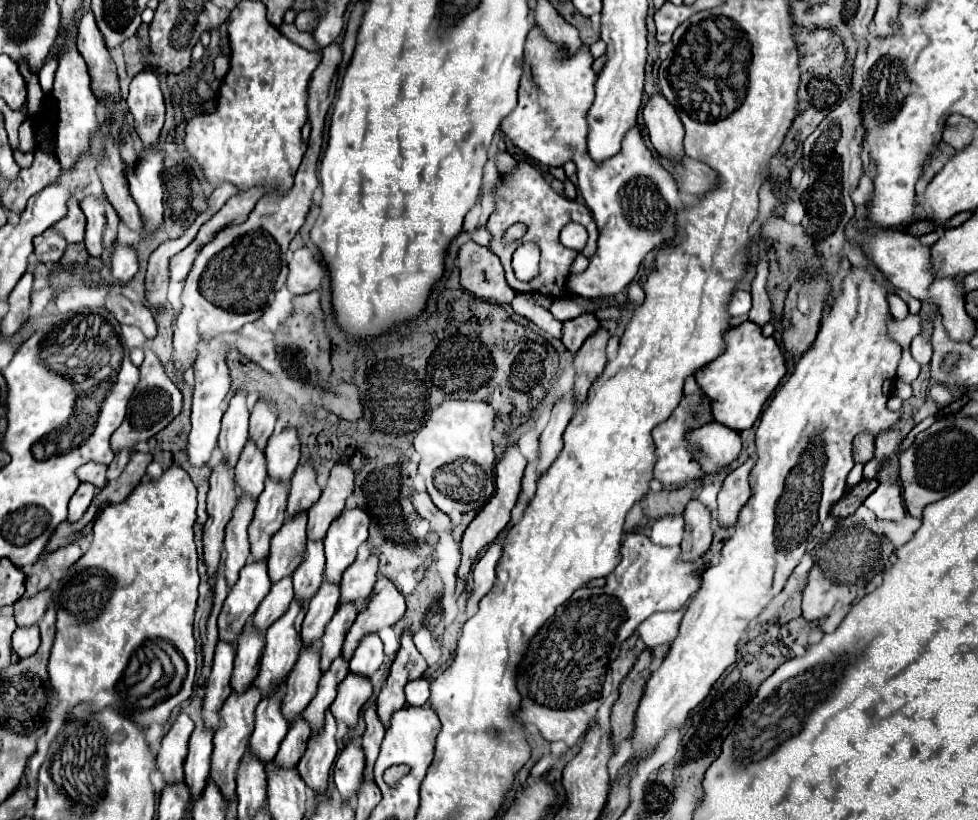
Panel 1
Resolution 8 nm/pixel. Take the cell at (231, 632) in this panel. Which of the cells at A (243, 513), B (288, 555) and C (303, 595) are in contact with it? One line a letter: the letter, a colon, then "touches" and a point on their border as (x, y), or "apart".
A: touches (239, 574)
B: touches (267, 573)
C: apart

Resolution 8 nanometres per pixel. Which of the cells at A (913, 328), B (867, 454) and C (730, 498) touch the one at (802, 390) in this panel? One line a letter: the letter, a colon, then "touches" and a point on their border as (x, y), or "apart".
A: touches (890, 337)
B: touches (853, 440)
C: touches (749, 494)

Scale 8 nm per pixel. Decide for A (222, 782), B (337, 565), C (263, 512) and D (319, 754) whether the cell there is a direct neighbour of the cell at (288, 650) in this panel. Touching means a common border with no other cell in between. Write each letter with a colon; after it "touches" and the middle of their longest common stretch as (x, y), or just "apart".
A: touches (257, 689)
B: apart
C: apart
D: apart

